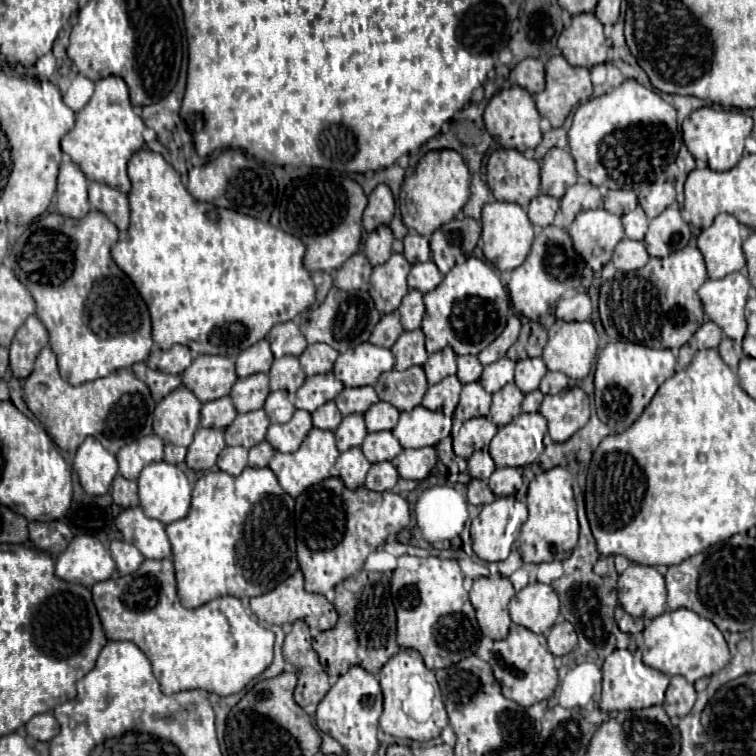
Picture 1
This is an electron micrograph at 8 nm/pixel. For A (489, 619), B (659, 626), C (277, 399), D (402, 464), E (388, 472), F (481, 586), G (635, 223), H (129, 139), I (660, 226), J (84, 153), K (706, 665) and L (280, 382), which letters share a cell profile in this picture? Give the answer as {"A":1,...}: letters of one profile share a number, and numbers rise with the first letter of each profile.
{"A":1,"B":2,"C":3,"D":4,"E":5,"F":1,"G":6,"H":7,"I":8,"J":7,"K":2,"L":9}

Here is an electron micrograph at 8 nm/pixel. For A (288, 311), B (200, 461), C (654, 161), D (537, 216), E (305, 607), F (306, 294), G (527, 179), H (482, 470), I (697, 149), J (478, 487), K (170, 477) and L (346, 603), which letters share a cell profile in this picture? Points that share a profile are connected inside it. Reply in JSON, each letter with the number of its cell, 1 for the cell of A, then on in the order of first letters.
{"A":1,"B":2,"C":3,"D":4,"E":5,"F":1,"G":6,"H":7,"I":8,"J":9,"K":10,"L":11}

